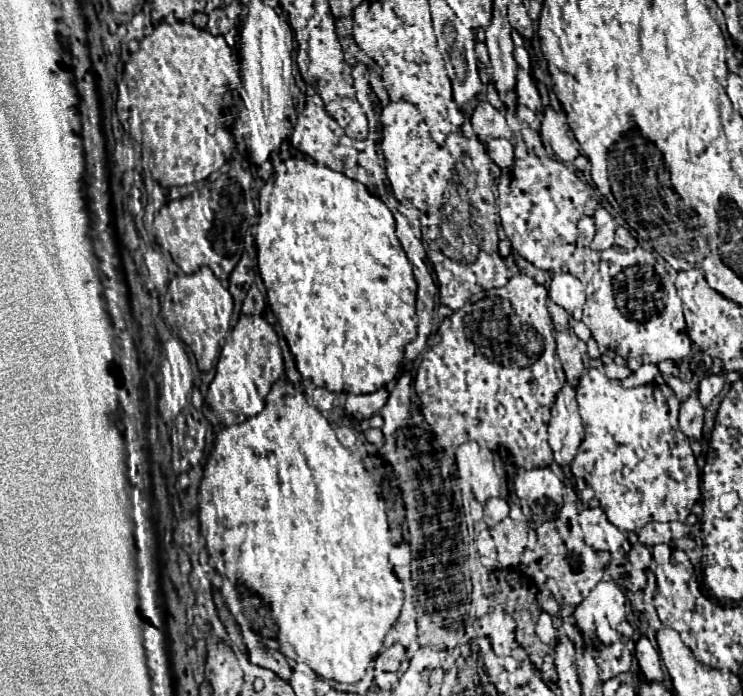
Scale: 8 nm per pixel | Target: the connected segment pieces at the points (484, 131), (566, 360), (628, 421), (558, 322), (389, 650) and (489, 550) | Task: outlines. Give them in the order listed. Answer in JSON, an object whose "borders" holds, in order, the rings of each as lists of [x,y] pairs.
{"borders":[[[[484,103],[472,111],[470,123],[480,139],[490,139],[490,137],[504,137],[510,141],[514,139],[514,131],[508,127],[504,117],[488,103]]],[[[556,333],[556,341],[558,341],[558,359],[560,359],[562,367],[564,367],[566,383],[570,383],[572,387],[576,387],[578,385],[578,379],[586,371],[584,365],[582,365],[582,353],[570,341],[568,333]]],[[[590,369],[580,379],[576,401],[580,405],[586,437],[570,465],[570,471],[574,477],[584,479],[584,483],[594,489],[594,495],[610,523],[624,533],[638,533],[650,521],[686,523],[692,507],[701,499],[700,470],[690,451],[690,439],[684,437],[676,425],[680,403],[674,399],[672,391],[666,385],[640,385],[626,389],[612,383],[602,371]]],[[[552,301],[548,303],[548,309],[550,309],[550,315],[552,315],[552,321],[554,321],[556,329],[558,331],[568,331],[570,329],[570,323],[568,323],[570,315],[568,315],[568,311],[564,311],[560,305],[556,305]]],[[[394,643],[394,645],[386,647],[386,649],[376,657],[376,667],[382,667],[382,669],[386,669],[386,671],[398,671],[402,659],[404,659],[404,649],[402,649],[398,643]]],[[[482,531],[478,537],[478,551],[480,555],[494,555],[494,543],[486,531]]]]}

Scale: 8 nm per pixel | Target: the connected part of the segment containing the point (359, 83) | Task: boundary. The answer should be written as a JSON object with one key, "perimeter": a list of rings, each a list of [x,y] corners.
{"perimeter":[[[356,65],[356,67],[352,69],[352,85],[354,85],[354,89],[356,89],[358,103],[362,103],[362,109],[368,111],[368,117],[370,117],[372,121],[376,121],[376,119],[374,119],[374,111],[372,111],[372,101],[370,101],[370,87],[368,87],[368,81],[366,81],[366,77],[364,77],[364,71],[366,71],[364,65]]]}

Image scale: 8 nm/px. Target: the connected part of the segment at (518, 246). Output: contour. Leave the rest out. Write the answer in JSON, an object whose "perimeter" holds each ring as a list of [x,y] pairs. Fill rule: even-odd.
{"perimeter":[[[546,155],[544,157],[530,156],[531,161],[524,161],[524,166],[514,165],[514,173],[510,167],[504,169],[496,185],[496,199],[498,199],[502,229],[506,237],[512,241],[514,251],[522,255],[528,263],[532,263],[534,267],[542,271],[561,273],[574,251],[576,233],[578,233],[576,221],[582,215],[584,203],[591,198],[591,189],[576,175],[575,171],[571,171],[562,161],[554,157],[546,157]]]}

